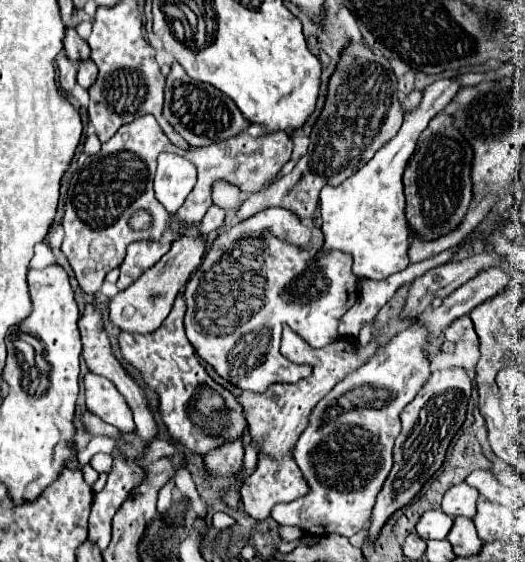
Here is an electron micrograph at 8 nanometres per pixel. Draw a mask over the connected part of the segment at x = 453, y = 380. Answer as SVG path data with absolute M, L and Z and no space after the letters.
M453 367L453 369L435 371L425 381L419 395L403 409L403 413L401 413L403 429L397 437L395 453L393 453L395 463L387 475L387 481L383 483L383 489L377 495L377 503L373 507L369 527L367 527L367 538L371 545L377 543L379 533L381 533L383 525L389 521L389 517L395 511L409 505L419 495L423 485L443 465L447 447L465 421L465 409L467 409L469 397L471 397L471 379L467 377L467 373L461 367Z

